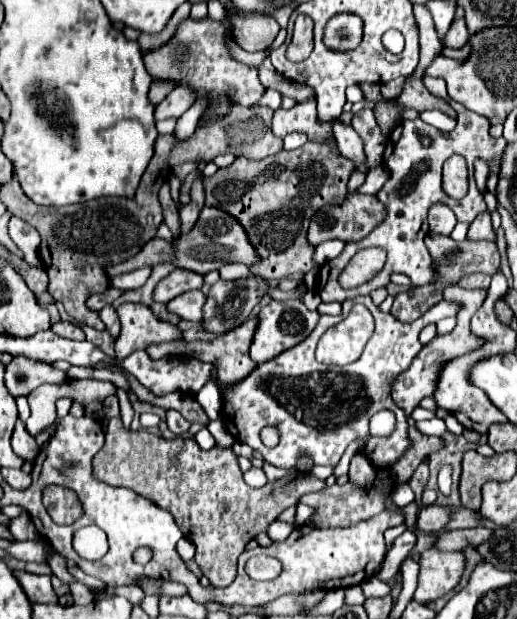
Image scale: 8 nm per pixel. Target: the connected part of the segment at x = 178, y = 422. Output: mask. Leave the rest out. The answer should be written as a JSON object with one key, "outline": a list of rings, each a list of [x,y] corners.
{"outline":[[[170,409],[166,413],[166,423],[168,423],[168,429],[172,433],[176,433],[176,435],[182,435],[182,433],[186,433],[190,429],[190,423],[178,411],[174,411],[174,409]]]}

